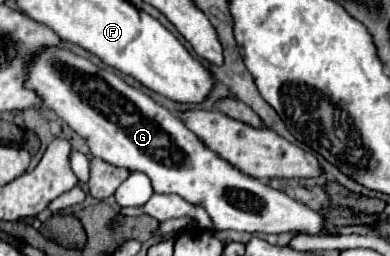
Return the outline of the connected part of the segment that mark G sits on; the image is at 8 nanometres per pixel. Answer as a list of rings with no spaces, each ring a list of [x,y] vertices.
[[[51,47],[45,49],[41,55],[33,59],[33,65],[29,69],[29,89],[35,89],[37,95],[45,101],[45,105],[55,111],[75,133],[79,133],[91,153],[115,167],[125,167],[129,171],[141,171],[145,173],[155,193],[175,193],[183,197],[185,201],[203,207],[217,231],[233,229],[233,231],[247,231],[247,233],[309,233],[317,235],[323,229],[323,217],[305,207],[303,203],[291,199],[287,193],[269,187],[267,183],[249,177],[247,173],[241,173],[235,165],[229,165],[223,157],[217,157],[213,149],[209,149],[193,131],[189,131],[179,117],[175,117],[171,111],[155,103],[149,95],[143,91],[127,85],[121,77],[115,73],[101,69],[93,65],[91,61],[75,55],[73,51],[65,47]]]

